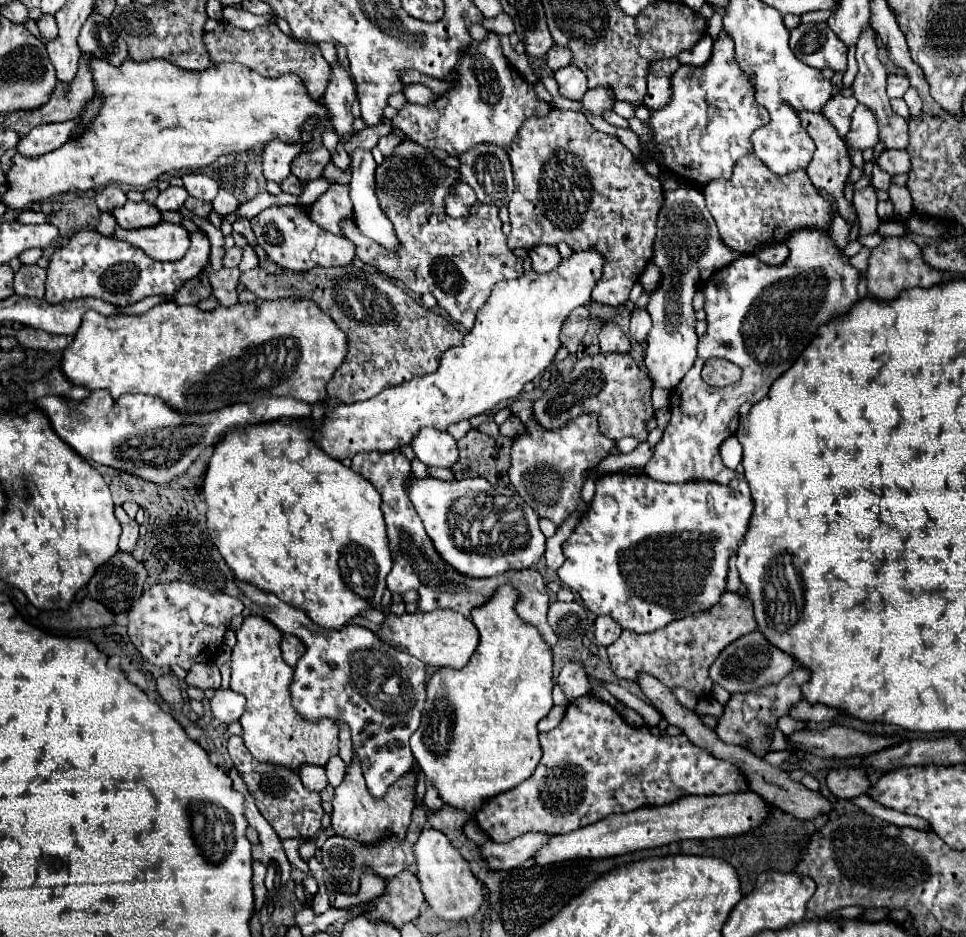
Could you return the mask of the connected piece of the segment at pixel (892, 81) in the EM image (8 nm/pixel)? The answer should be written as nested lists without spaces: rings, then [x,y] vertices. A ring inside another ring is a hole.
[[[889,74],[889,78],[887,78],[887,94],[889,94],[889,98],[903,98],[907,88],[909,88],[907,76],[903,76],[903,74]]]

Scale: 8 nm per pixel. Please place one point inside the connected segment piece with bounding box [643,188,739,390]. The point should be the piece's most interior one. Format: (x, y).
(687, 240)

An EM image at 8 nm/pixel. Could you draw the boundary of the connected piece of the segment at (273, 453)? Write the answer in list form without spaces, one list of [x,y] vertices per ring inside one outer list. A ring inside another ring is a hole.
[[[273,422],[273,424],[257,424],[257,426],[247,426],[247,428],[227,432],[213,448],[213,456],[209,458],[209,468],[207,468],[207,474],[205,474],[203,484],[201,484],[201,494],[207,502],[207,530],[209,530],[209,536],[213,538],[213,544],[217,546],[219,554],[225,558],[227,566],[233,570],[233,574],[239,580],[253,582],[261,590],[273,592],[285,604],[309,614],[309,618],[315,624],[319,624],[323,628],[333,628],[333,630],[341,630],[351,618],[355,618],[363,610],[381,606],[381,596],[385,592],[385,576],[389,574],[389,570],[393,566],[389,544],[387,544],[385,520],[383,520],[383,514],[381,514],[381,508],[379,508],[381,496],[371,482],[357,476],[351,468],[345,468],[339,460],[329,458],[317,446],[315,434],[311,430],[305,430],[305,428],[293,426],[293,424]]]

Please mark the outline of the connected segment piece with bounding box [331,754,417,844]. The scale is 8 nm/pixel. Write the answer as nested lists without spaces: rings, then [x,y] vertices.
[[[353,754],[353,762],[351,766],[345,770],[343,782],[335,788],[335,796],[333,796],[333,814],[331,814],[331,826],[335,830],[335,834],[345,836],[345,838],[353,838],[359,842],[375,842],[383,836],[387,836],[387,828],[389,832],[393,832],[399,838],[405,838],[405,830],[409,826],[411,820],[411,812],[417,806],[417,796],[413,794],[413,782],[417,782],[417,774],[413,770],[409,770],[407,774],[403,774],[389,790],[385,796],[381,798],[373,798],[365,786],[365,778],[361,774],[361,764],[357,762],[357,756]]]

